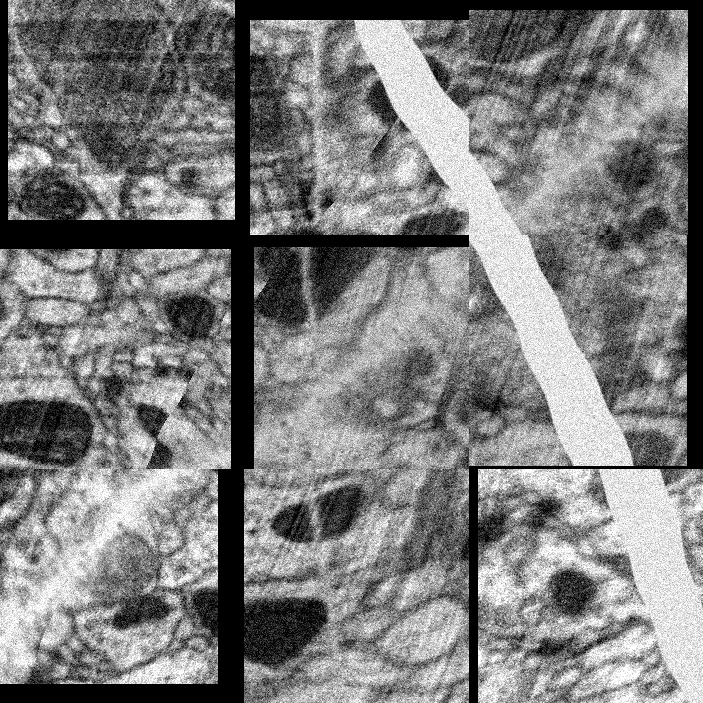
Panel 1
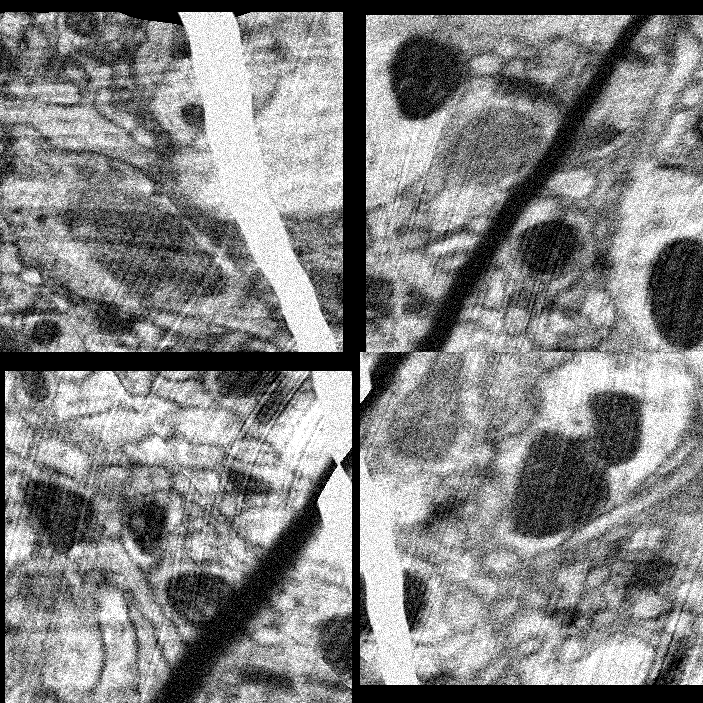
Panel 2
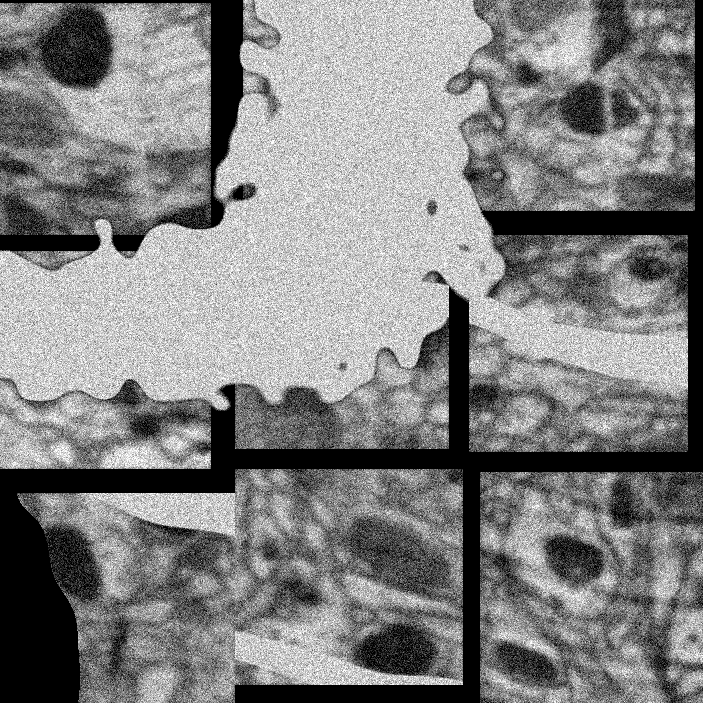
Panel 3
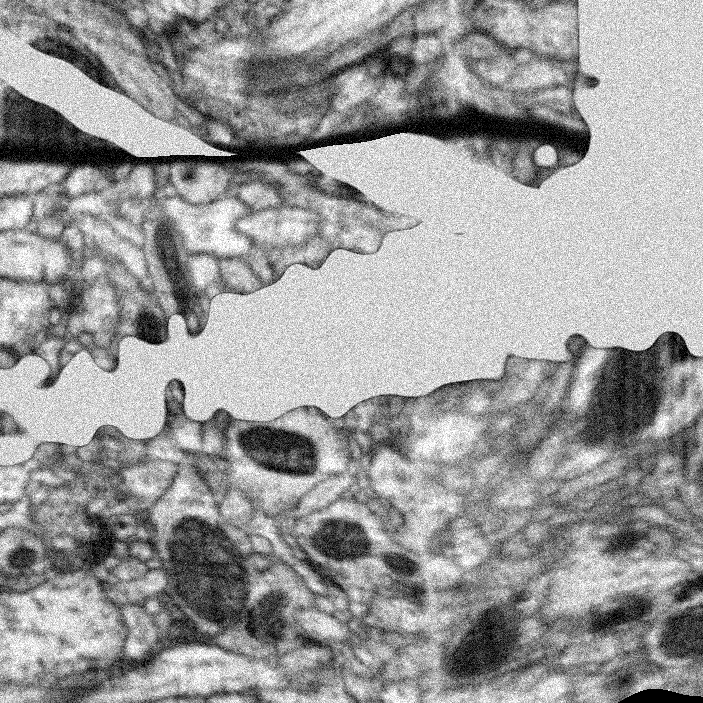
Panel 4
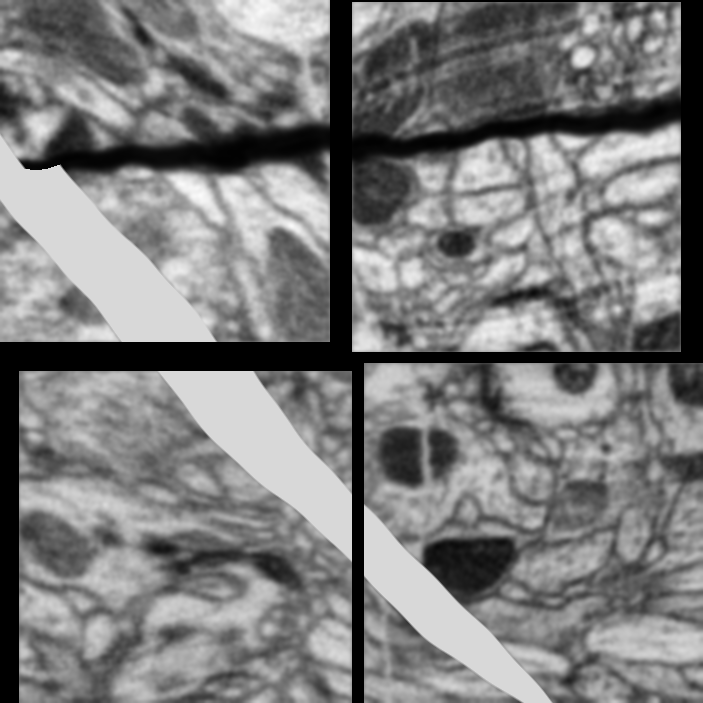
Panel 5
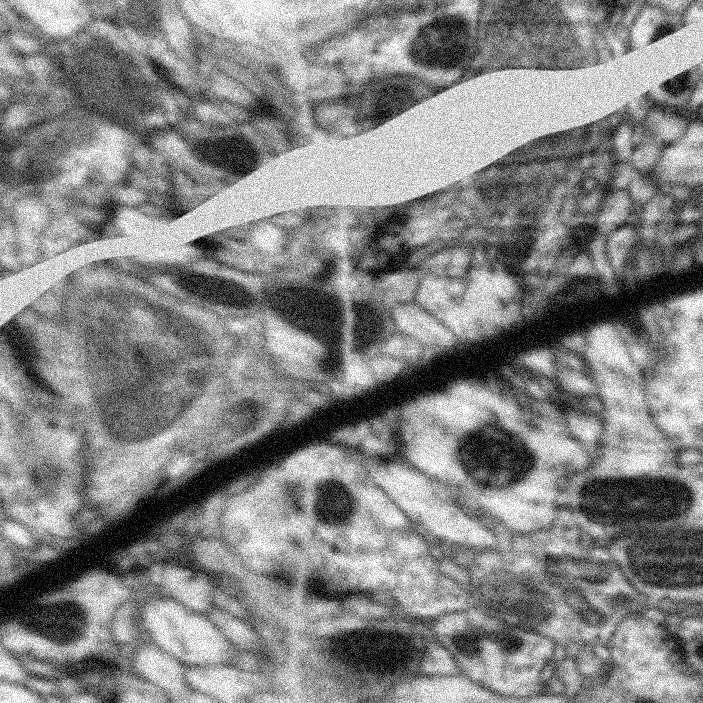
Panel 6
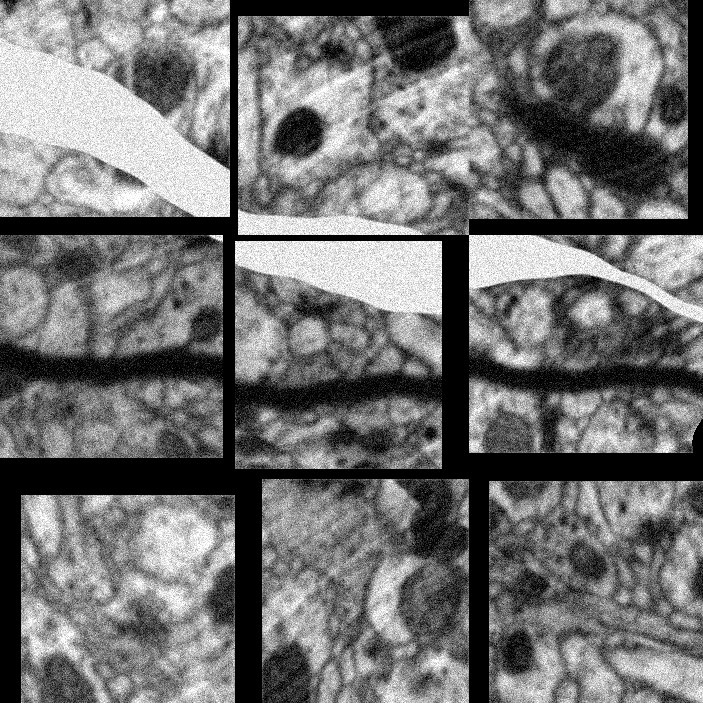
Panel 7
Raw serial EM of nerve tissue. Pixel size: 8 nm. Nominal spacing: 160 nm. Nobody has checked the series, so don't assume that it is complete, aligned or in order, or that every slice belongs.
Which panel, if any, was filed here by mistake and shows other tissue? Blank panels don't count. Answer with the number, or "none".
7

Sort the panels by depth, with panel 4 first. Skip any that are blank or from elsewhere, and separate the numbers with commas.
4, 2, 3, 5, 1, 6

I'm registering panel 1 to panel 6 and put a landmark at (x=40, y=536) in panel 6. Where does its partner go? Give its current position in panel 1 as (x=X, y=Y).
(x=644, y=384)

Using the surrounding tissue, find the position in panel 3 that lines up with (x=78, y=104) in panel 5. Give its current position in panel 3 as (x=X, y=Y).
(x=392, y=616)

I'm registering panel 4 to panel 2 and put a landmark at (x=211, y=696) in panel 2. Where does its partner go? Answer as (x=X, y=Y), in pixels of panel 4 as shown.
(x=357, y=591)

